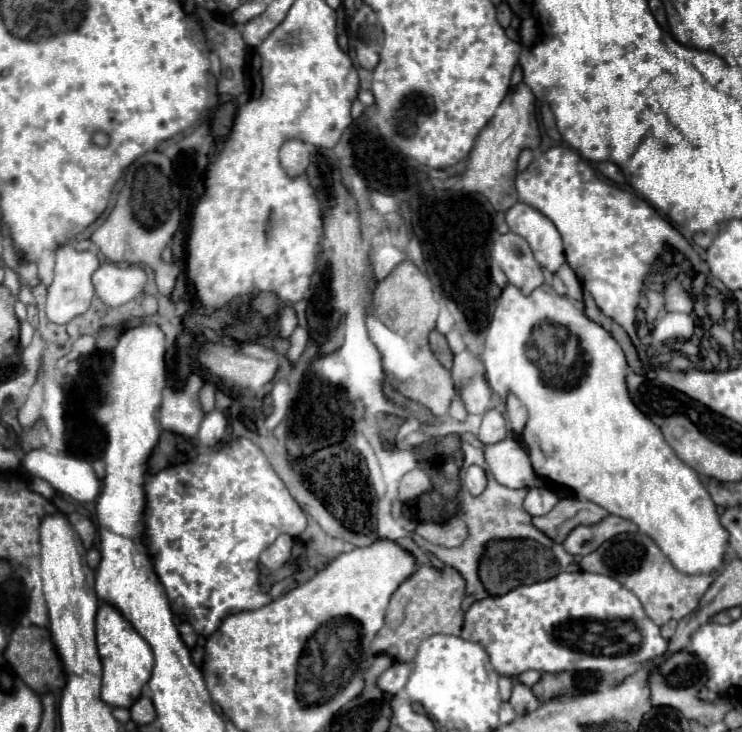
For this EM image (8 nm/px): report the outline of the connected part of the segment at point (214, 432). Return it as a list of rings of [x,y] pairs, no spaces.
[[[214,410],[214,412],[210,412],[210,414],[204,416],[196,438],[198,438],[198,442],[200,442],[202,446],[216,446],[216,444],[224,438],[226,426],[228,426],[226,416],[224,416],[222,412]]]

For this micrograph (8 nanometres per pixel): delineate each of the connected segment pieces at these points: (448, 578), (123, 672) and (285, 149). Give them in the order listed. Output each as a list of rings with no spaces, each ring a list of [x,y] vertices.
[[[420,566],[400,588],[392,594],[392,600],[386,610],[386,622],[382,630],[370,644],[372,654],[388,654],[398,664],[412,662],[422,640],[432,634],[452,634],[460,636],[464,624],[462,600],[466,596],[466,580],[452,566],[438,570],[434,566]]]
[[[104,604],[96,616],[96,644],[102,660],[102,692],[100,698],[112,708],[130,708],[142,692],[142,686],[150,680],[154,656],[146,640],[130,626],[130,622],[114,608]]]
[[[288,140],[280,150],[280,164],[290,174],[290,178],[304,176],[308,164],[310,164],[310,150],[300,140]]]

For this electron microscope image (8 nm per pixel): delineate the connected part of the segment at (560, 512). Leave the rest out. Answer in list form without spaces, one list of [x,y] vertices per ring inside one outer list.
[[[562,498],[550,514],[532,518],[532,524],[554,542],[562,544],[564,538],[580,524],[596,524],[608,512],[592,502],[580,502],[578,498]]]

